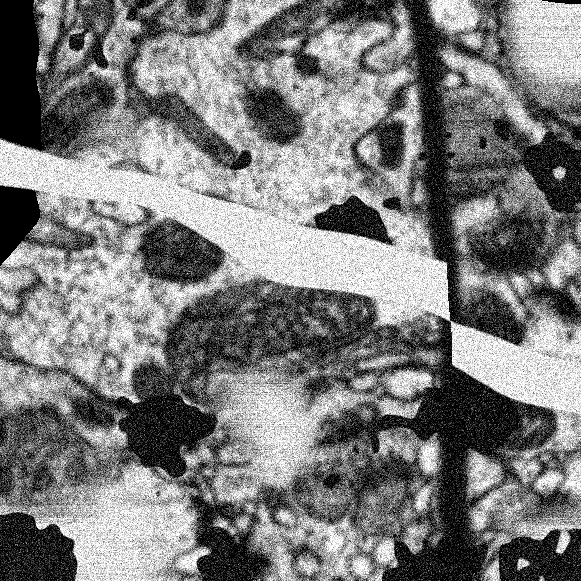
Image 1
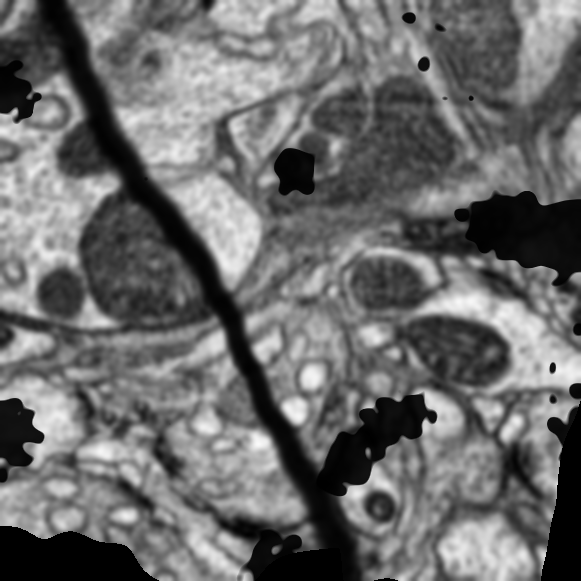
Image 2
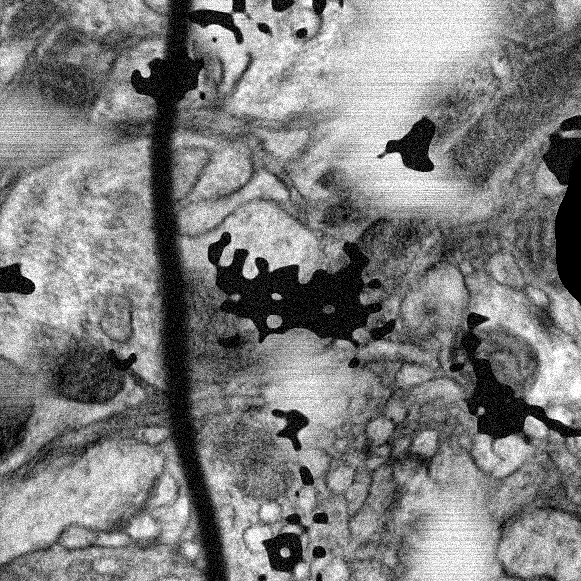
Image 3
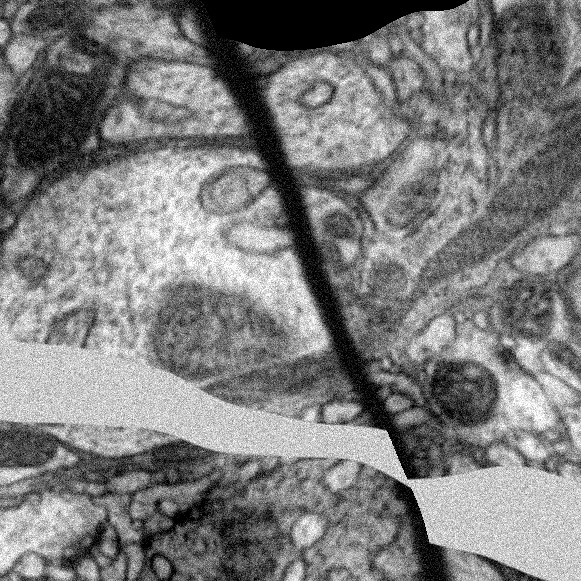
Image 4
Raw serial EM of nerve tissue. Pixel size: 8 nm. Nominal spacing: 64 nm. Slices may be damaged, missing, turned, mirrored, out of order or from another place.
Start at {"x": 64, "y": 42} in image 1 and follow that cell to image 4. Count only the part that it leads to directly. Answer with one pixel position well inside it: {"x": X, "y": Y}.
{"x": 22, "y": 50}

